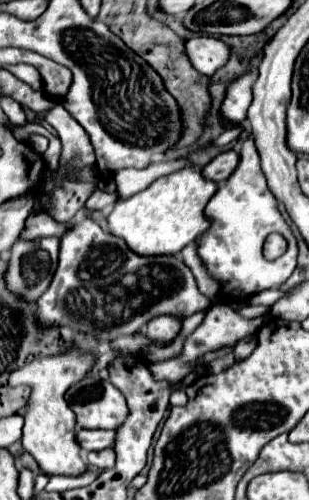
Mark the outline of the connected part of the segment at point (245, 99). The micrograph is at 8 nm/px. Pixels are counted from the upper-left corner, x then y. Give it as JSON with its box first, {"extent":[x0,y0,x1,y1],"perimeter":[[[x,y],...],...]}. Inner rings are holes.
{"extent":[221,53,261,127],"perimeter":[[[261,53],[255,57],[251,69],[239,77],[237,81],[233,81],[227,89],[227,95],[225,95],[225,101],[221,105],[221,115],[225,119],[225,125],[227,127],[235,127],[239,123],[243,123],[247,119],[247,107],[251,105],[251,87],[257,79],[257,65],[261,61]]]}

